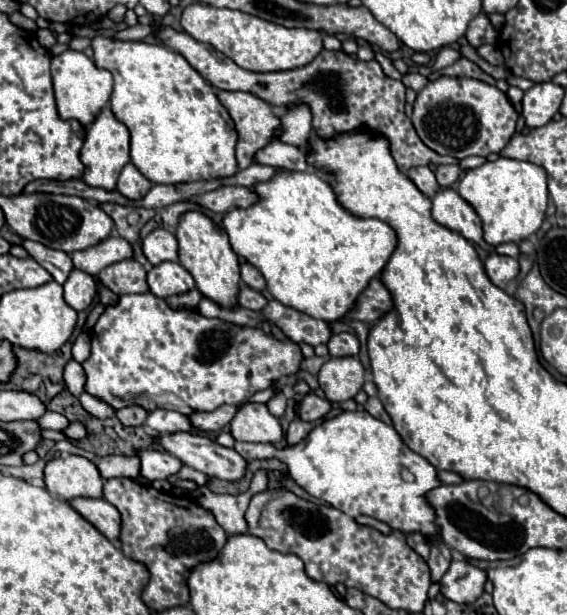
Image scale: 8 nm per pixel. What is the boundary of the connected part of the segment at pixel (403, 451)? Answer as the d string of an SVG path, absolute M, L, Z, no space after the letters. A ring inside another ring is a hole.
M365 410L341 412L335 418L323 420L291 448L255 442L235 442L233 448L245 460L277 458L285 462L301 488L349 516L373 516L405 534L439 534L439 528L433 522L433 508L429 508L425 500L425 492L439 484L437 470L423 456L413 452L393 426L373 418ZM401 468L409 468L415 480L403 482Z

